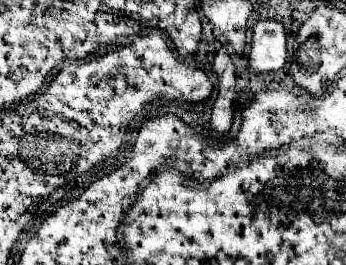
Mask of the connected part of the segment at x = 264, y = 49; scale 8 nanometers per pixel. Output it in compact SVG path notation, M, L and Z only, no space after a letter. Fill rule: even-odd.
M261 20L253 26L249 52L251 72L277 72L287 62L287 30L279 20Z

